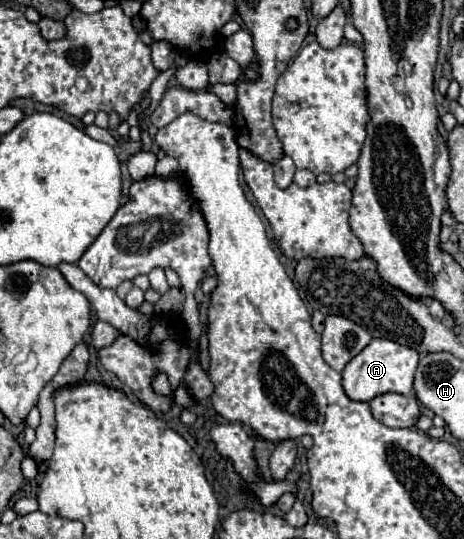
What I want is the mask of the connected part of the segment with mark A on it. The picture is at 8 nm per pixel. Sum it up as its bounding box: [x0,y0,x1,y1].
[343,339,419,401]

